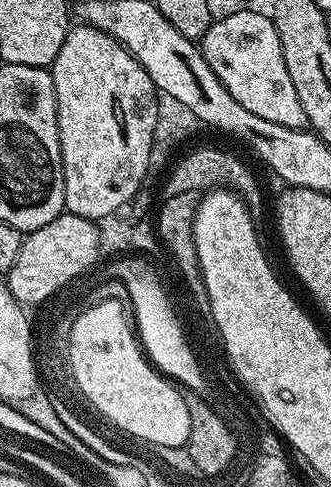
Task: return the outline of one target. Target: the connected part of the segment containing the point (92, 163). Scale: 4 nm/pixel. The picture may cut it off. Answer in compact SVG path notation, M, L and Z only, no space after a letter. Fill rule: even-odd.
M83 23L73 24L69 28L62 48L58 50L58 55L52 61L50 72L54 79L54 91L58 103L58 135L60 136L62 167L64 168L64 208L74 215L99 223L111 213L119 214L145 184L144 176L150 173L148 165L150 163L151 139L154 137L155 120L158 119L158 90L156 84L150 79L150 75L146 75L142 63L138 63L138 59L134 59L134 55L130 55L130 51L126 51L126 47L122 47L110 35Z

